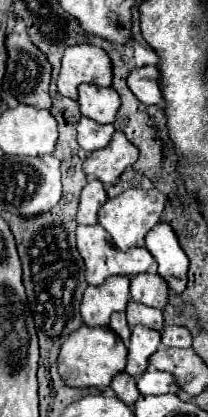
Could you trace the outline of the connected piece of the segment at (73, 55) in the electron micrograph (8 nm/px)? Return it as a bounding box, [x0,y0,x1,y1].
[58,44,112,98]

